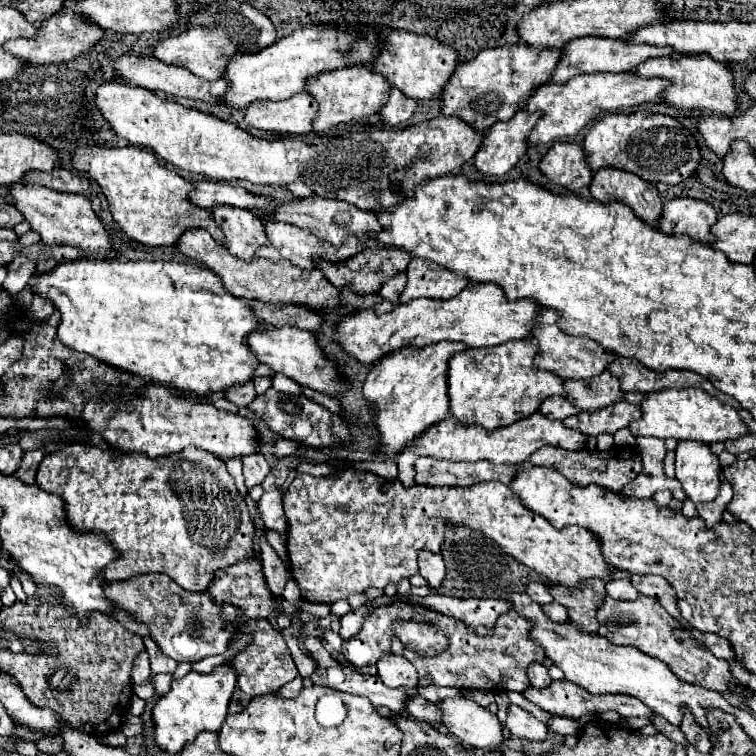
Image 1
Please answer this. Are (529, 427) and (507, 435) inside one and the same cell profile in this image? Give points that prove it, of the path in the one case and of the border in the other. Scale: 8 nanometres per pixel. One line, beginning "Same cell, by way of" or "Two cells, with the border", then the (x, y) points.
Same cell, by way of (518, 429)

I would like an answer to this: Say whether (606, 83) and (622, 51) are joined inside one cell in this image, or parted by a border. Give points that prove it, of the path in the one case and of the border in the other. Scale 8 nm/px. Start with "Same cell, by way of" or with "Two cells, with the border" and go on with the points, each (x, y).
Two cells, with the border (551, 81), (556, 84), (563, 84), (578, 74), (638, 72)

